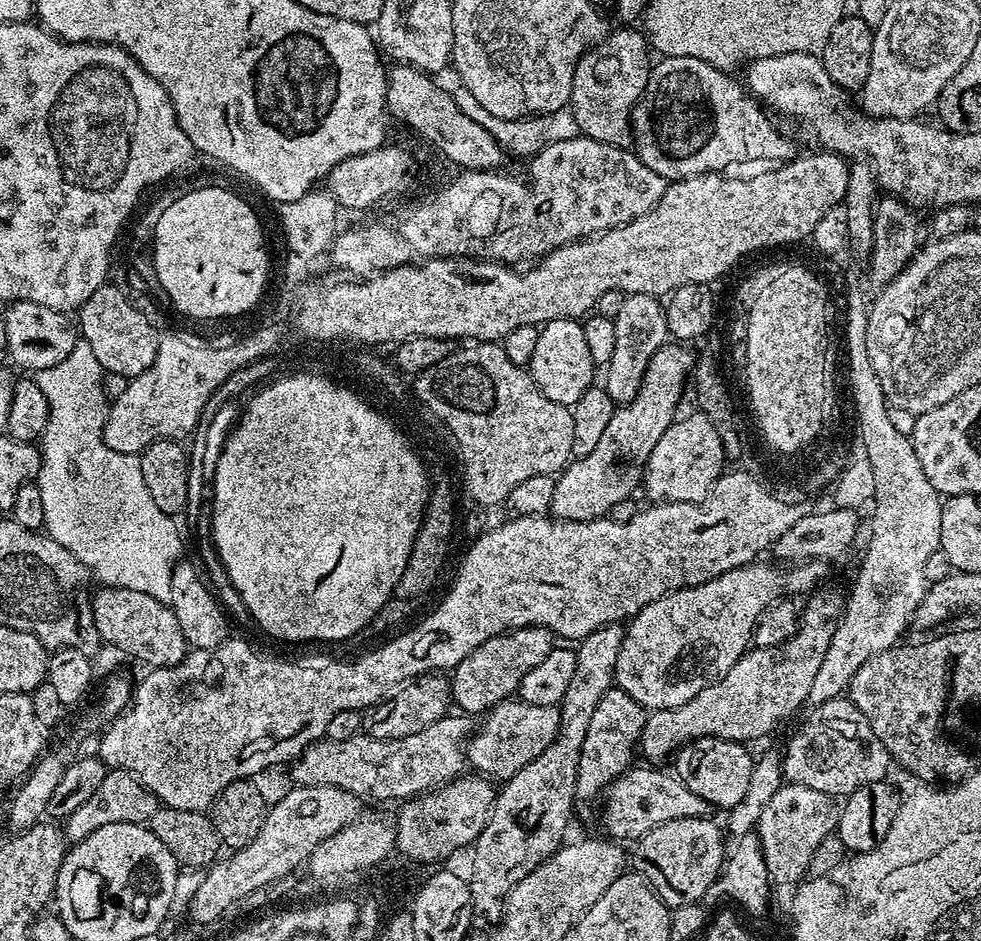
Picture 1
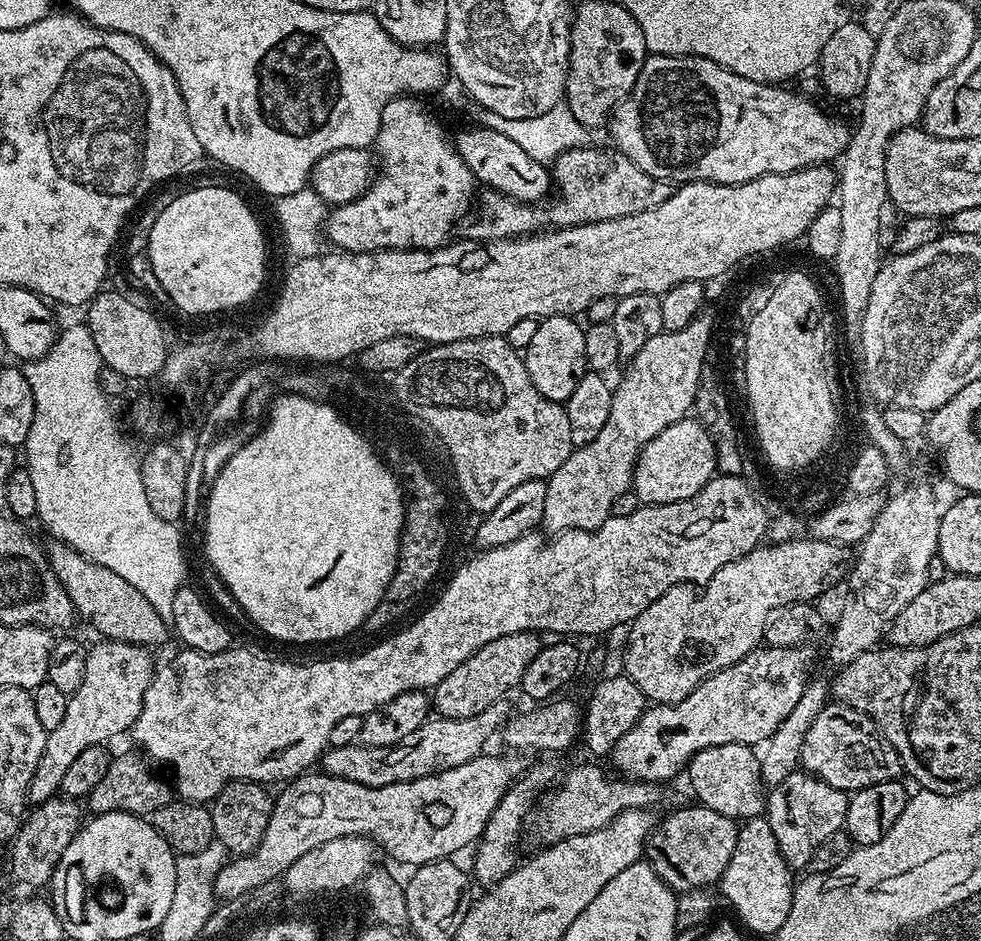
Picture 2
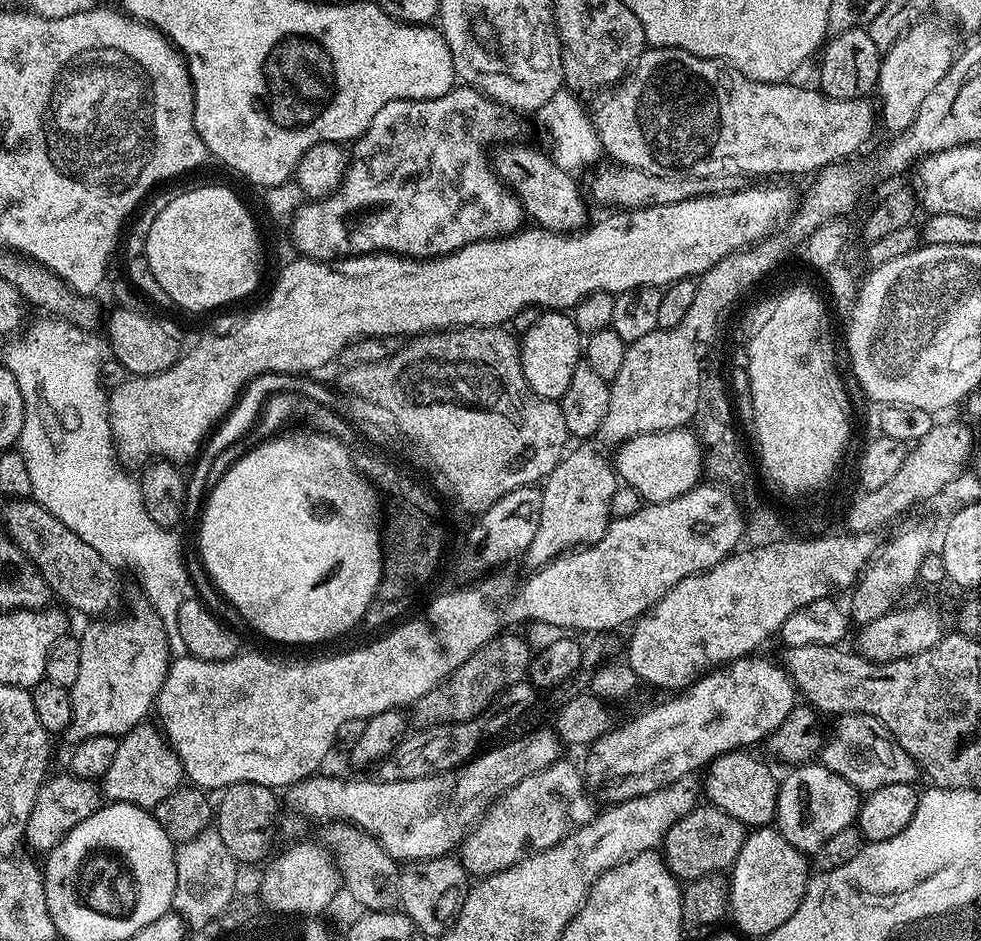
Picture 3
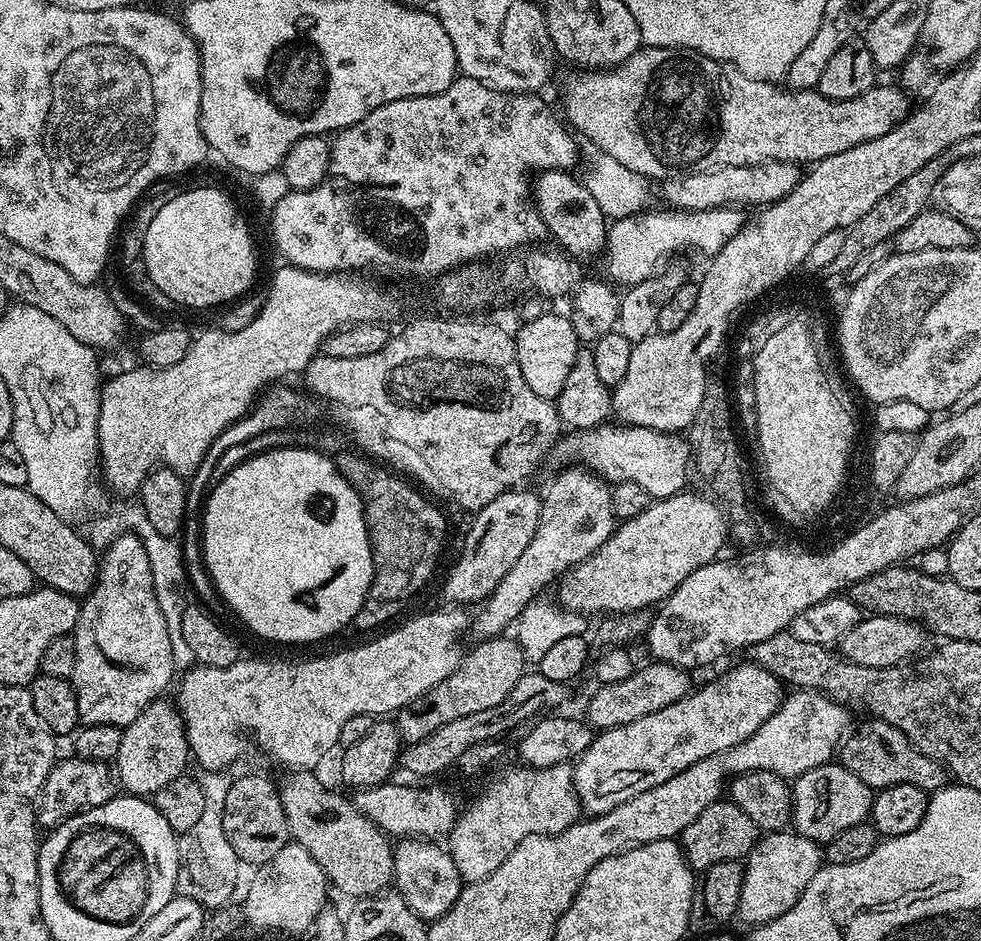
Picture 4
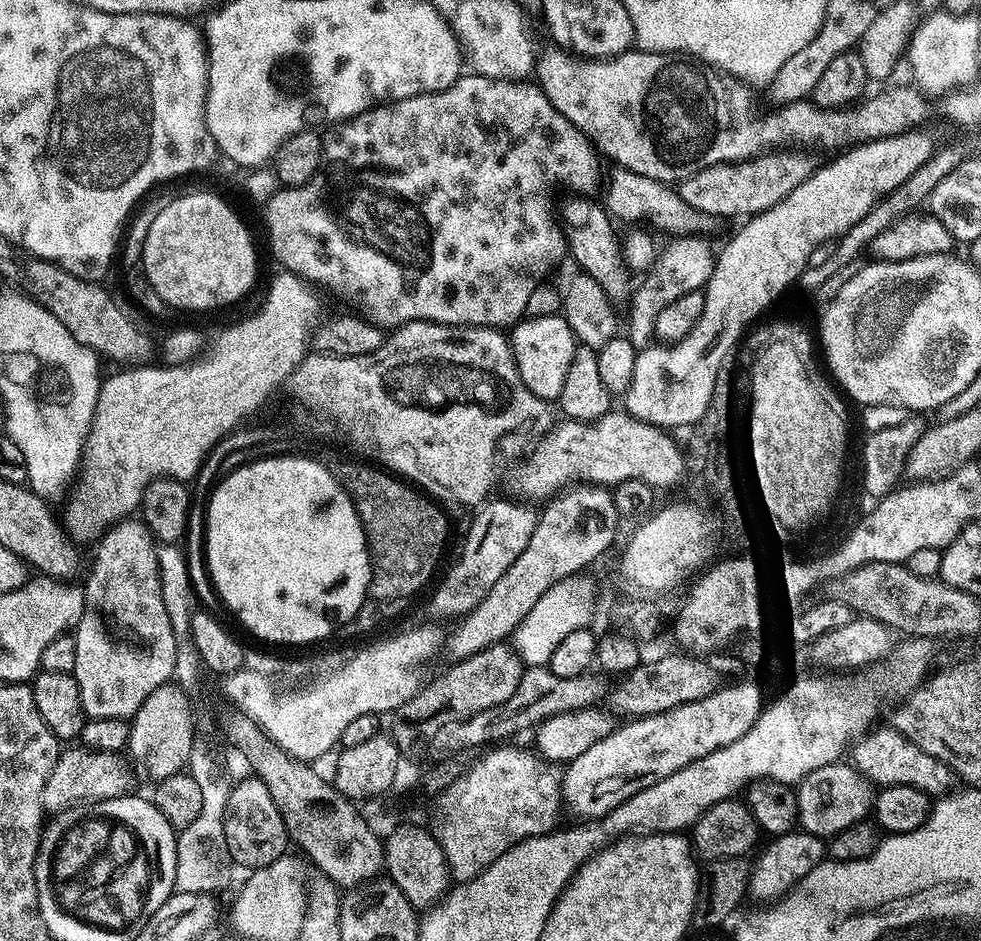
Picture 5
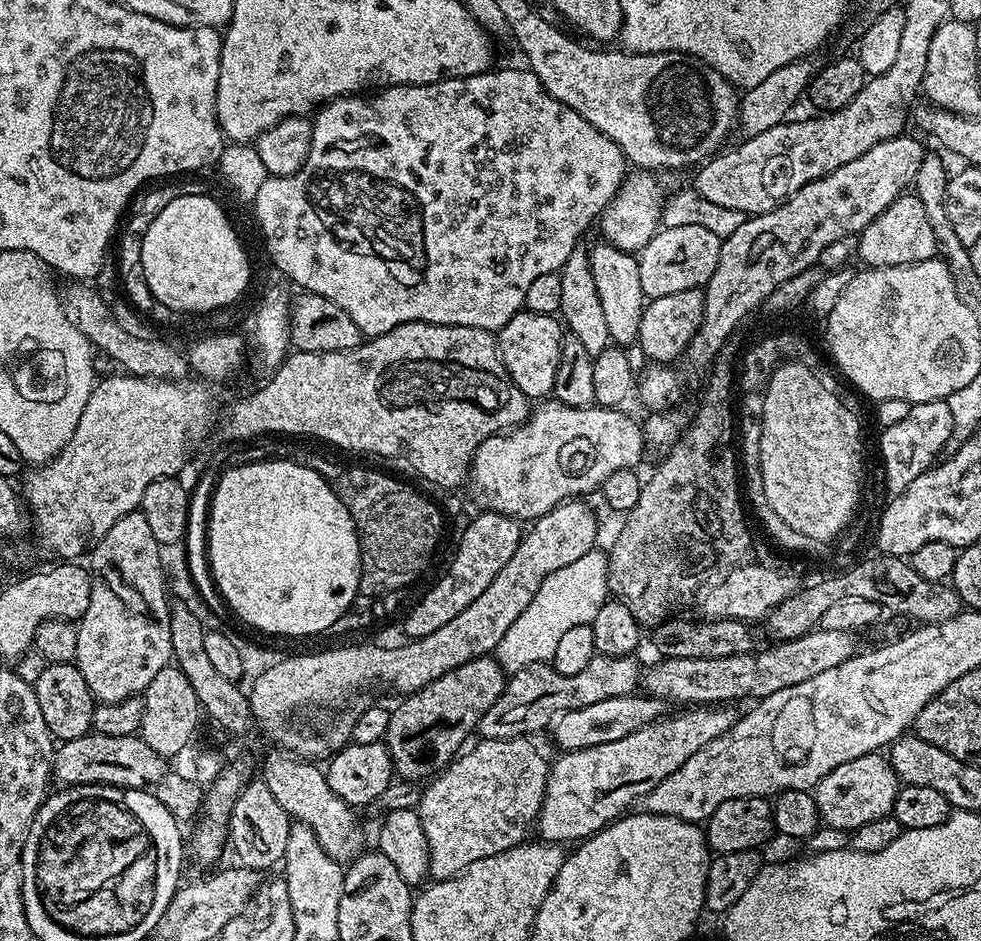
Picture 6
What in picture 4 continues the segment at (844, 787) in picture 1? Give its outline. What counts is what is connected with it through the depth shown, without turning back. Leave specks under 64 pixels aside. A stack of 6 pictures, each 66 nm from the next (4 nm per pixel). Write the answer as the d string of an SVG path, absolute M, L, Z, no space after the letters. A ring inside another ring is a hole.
M879 718L871 722L873 724L862 725L856 733L853 731L843 741L838 752L839 763L854 774L858 774L858 778L862 778L862 782L866 782L866 786L873 790L892 787L898 783L909 783L910 786L920 787L922 791L931 794L945 787L946 769L944 765L922 754L910 743L906 734L902 734L894 726L885 724Z

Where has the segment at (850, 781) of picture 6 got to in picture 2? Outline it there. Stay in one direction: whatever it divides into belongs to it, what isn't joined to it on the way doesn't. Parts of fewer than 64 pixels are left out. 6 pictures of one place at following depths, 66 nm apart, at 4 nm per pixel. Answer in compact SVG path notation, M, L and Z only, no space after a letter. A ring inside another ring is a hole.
M797 770L766 796L766 817L782 858L793 870L807 869L818 846L845 827L849 793L838 790L809 772Z

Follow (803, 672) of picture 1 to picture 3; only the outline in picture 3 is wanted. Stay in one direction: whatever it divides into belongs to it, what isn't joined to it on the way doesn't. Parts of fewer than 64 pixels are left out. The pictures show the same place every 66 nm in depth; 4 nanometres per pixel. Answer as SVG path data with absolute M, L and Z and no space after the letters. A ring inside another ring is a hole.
M749 654L741 656L740 659L734 660L730 664L725 664L709 672L707 676L701 676L691 688L673 695L676 696L673 700L664 700L661 704L656 704L653 708L648 708L645 712L638 713L633 720L628 720L625 724L617 723L615 727L596 739L595 742L587 749L588 761L583 761L582 764L582 771L586 777L586 783L589 789L595 790L597 793L600 791L601 794L608 799L608 802L629 800L635 796L650 794L654 790L670 786L674 782L681 780L683 776L691 776L699 773L701 770L708 767L708 763L711 760L718 758L722 754L737 750L748 750L753 747L751 744L756 744L759 740L767 741L769 737L771 737L772 733L782 726L782 722L791 714L792 709L797 707L798 693L796 687L792 684L792 679L788 677L788 671L777 663L777 661L775 664L774 661L767 660L766 657L760 655L761 654Z

